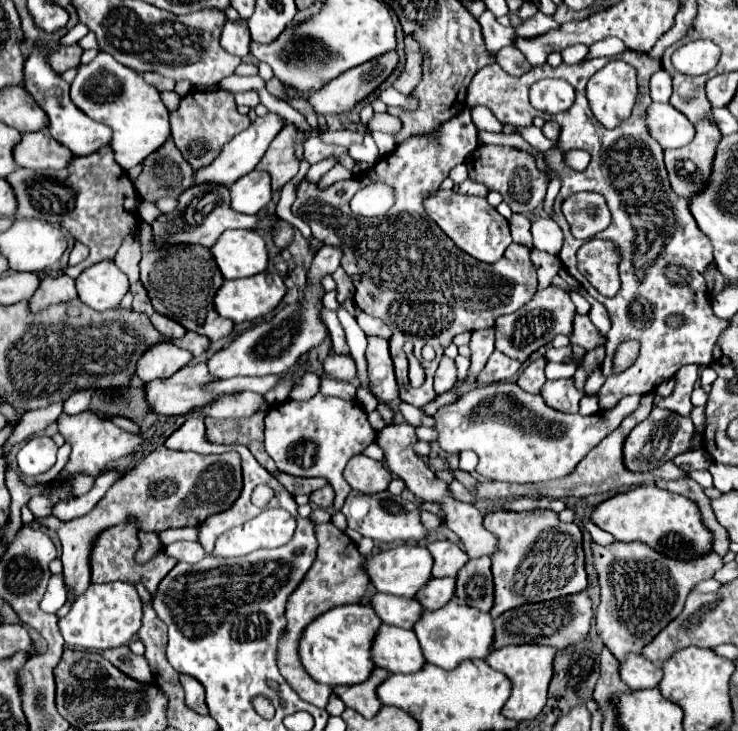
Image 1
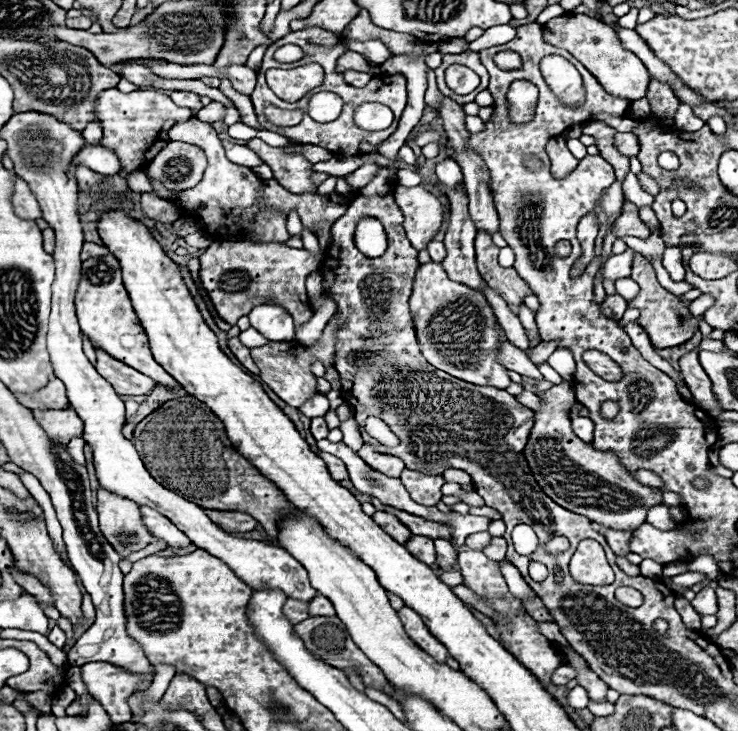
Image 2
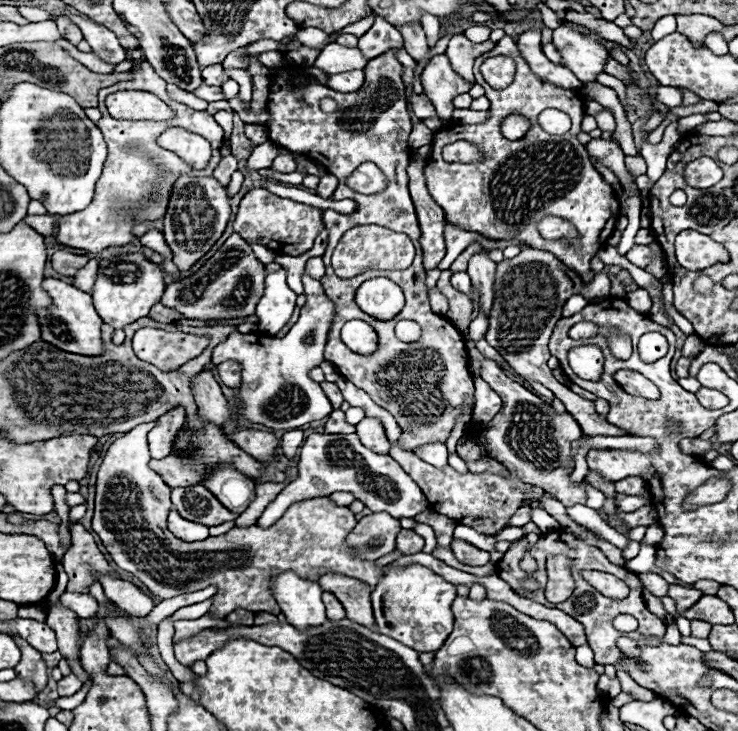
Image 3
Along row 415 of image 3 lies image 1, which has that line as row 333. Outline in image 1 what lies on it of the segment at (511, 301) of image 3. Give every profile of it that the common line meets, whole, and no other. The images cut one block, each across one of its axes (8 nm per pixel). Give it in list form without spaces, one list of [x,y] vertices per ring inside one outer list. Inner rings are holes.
[[[576,314],[574,330],[570,334],[570,344],[572,346],[582,346],[586,350],[592,350],[594,346],[598,346],[602,342],[604,342],[604,336],[596,330],[596,326],[590,322],[590,318]]]

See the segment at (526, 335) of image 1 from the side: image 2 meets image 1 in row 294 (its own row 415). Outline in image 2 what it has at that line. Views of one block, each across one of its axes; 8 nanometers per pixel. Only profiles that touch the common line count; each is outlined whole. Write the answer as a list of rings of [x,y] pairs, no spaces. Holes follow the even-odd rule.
[[[564,380],[562,384],[546,390],[540,398],[540,408],[534,410],[534,426],[524,448],[534,480],[556,504],[574,514],[600,524],[612,524],[612,528],[638,528],[646,522],[646,508],[662,504],[662,492],[636,484],[634,476],[624,472],[614,454],[596,450],[582,442],[572,432],[572,402],[576,402],[574,382]]]

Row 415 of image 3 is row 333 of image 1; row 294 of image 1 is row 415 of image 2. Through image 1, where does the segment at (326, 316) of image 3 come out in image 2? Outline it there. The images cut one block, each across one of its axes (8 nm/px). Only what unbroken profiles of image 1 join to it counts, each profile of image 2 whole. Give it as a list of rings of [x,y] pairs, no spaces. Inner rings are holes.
[[[316,394],[312,398],[308,398],[302,406],[298,406],[298,412],[302,412],[308,418],[316,418],[316,416],[324,416],[328,412],[328,400],[322,394]]]

